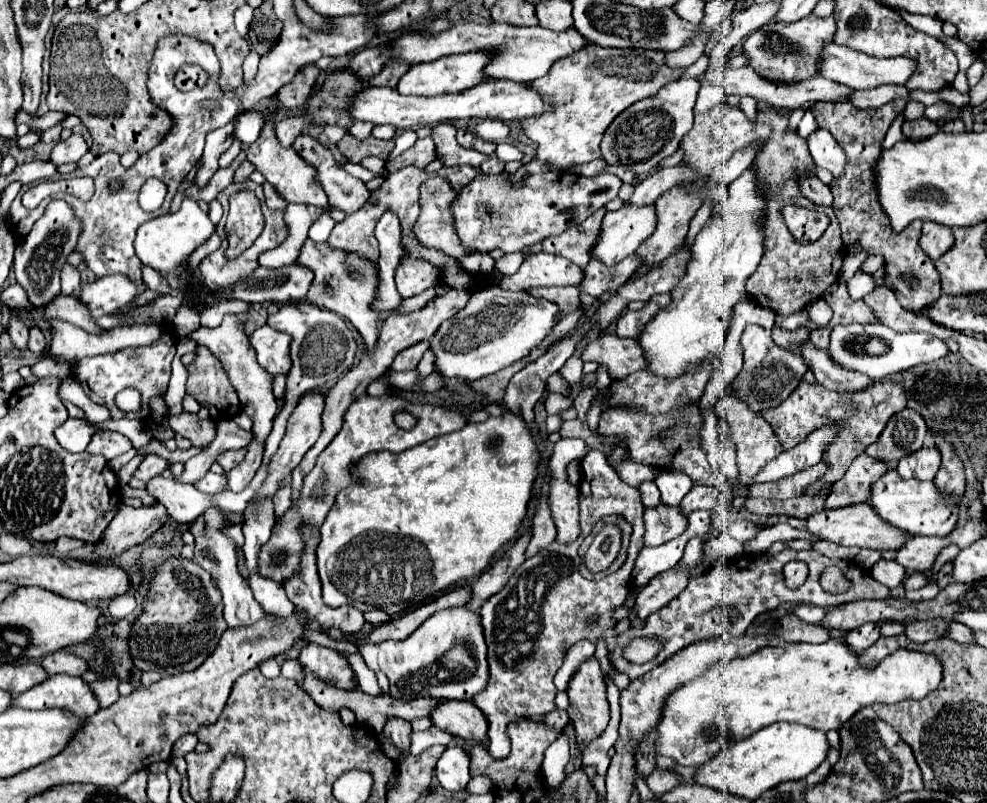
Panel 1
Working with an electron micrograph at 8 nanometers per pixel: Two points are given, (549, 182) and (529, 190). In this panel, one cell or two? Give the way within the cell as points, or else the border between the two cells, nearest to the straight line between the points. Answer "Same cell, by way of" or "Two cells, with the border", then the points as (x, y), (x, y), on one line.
Same cell, by way of (538, 196)

